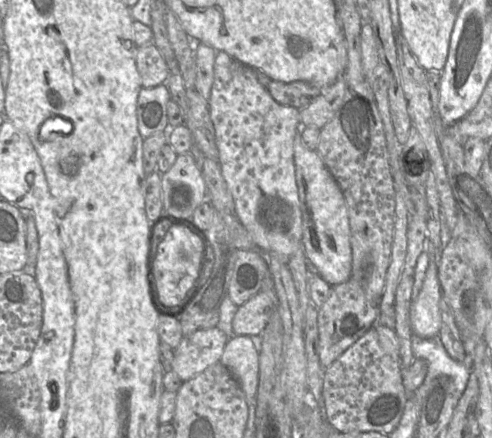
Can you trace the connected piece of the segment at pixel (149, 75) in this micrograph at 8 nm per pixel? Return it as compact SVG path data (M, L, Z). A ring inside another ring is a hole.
M154 43L138 48L136 67L144 88L164 84L169 75L167 64Z

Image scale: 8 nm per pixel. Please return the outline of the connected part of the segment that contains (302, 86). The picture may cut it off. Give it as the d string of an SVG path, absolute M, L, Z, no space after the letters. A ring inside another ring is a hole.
M273 80L266 88L276 102L299 110L309 105L322 90L305 81L285 83Z

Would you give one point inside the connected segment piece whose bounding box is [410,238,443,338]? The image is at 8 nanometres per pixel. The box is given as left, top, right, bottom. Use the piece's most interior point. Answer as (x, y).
(425, 317)

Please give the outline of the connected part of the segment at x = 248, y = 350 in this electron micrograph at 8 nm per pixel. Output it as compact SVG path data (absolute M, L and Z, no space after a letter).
M234 335L228 339L220 359L239 382L247 402L257 398L260 346L260 337Z

